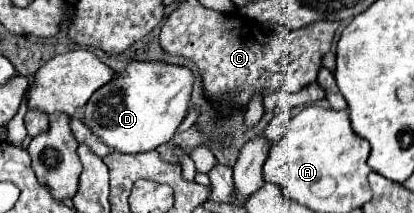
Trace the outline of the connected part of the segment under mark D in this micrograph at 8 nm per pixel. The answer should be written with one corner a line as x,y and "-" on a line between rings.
133,61
127,65
125,75
119,75
93,93
83,109
81,121
99,137
99,141
121,153
151,151
173,139
175,129
189,107
191,85
193,75
185,67

